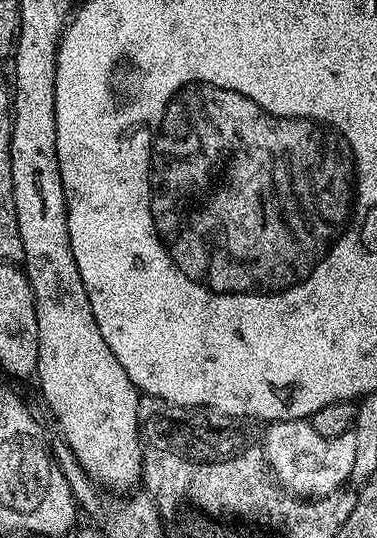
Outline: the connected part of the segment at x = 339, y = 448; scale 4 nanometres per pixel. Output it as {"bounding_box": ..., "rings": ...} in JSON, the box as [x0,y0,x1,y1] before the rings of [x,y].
{"bounding_box":[262,420,356,498],"rings":[[[278,420],[271,423],[262,440],[265,459],[270,463],[270,471],[277,484],[287,488],[293,496],[301,498],[319,498],[330,496],[333,492],[341,491],[349,483],[354,468],[356,444],[351,430],[336,437],[323,437],[312,428],[308,420]]]}

